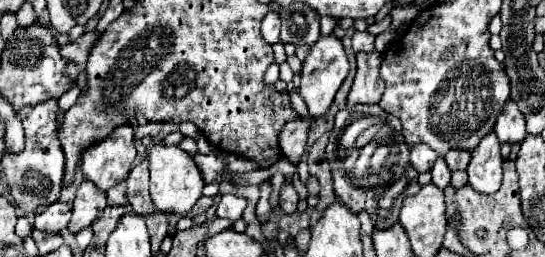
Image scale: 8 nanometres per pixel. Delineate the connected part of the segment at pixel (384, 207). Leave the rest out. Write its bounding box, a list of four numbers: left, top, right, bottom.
[327,105,421,229]

